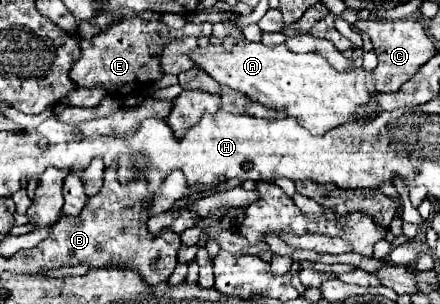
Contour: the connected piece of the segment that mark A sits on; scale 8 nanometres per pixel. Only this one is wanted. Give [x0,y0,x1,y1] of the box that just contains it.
[190,42,378,134]

